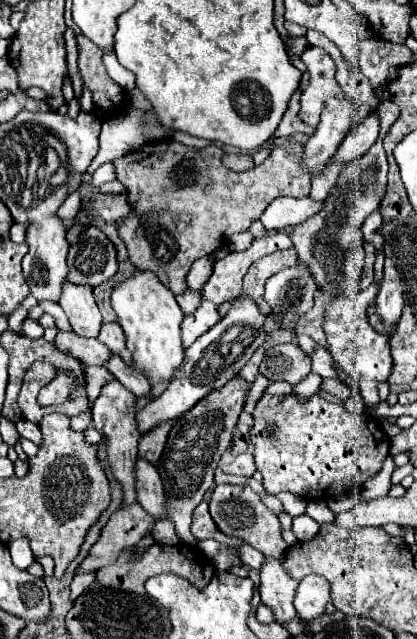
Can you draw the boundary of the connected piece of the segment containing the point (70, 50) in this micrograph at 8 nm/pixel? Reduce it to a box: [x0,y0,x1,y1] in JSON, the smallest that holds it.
[64,27,82,101]

